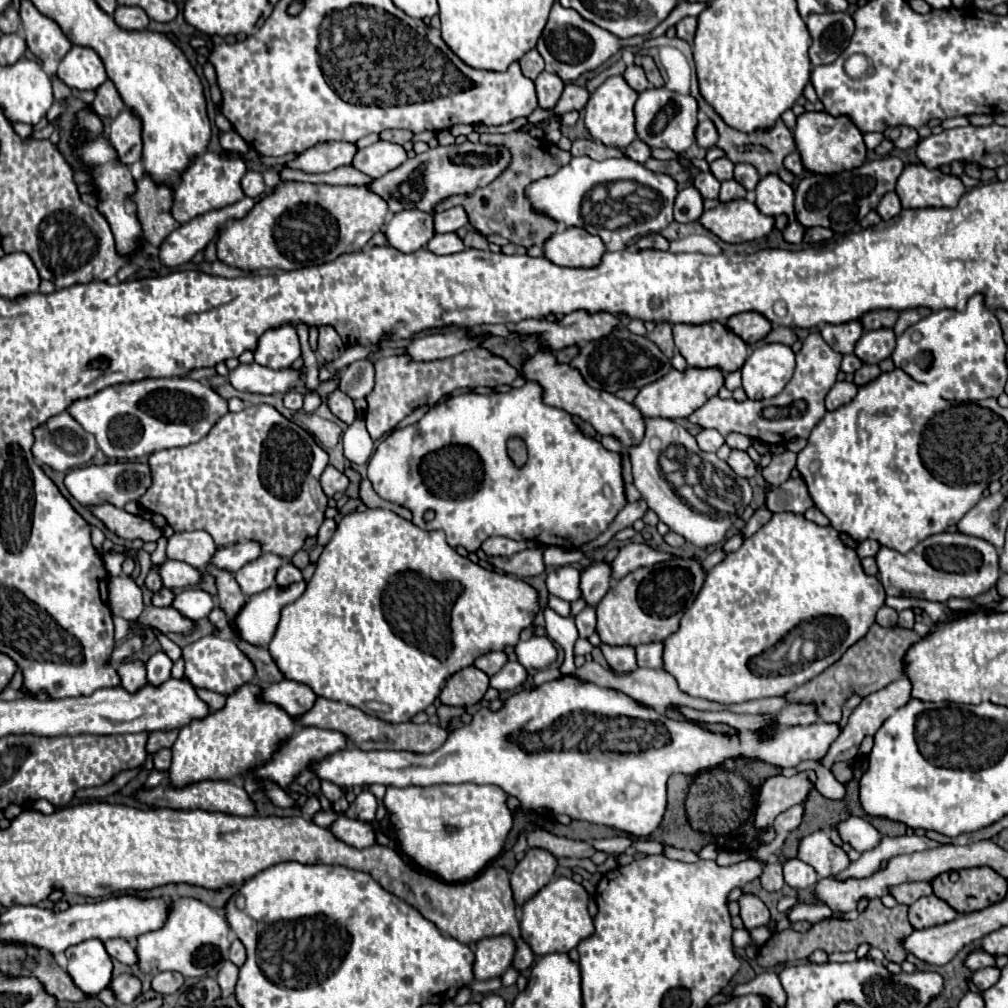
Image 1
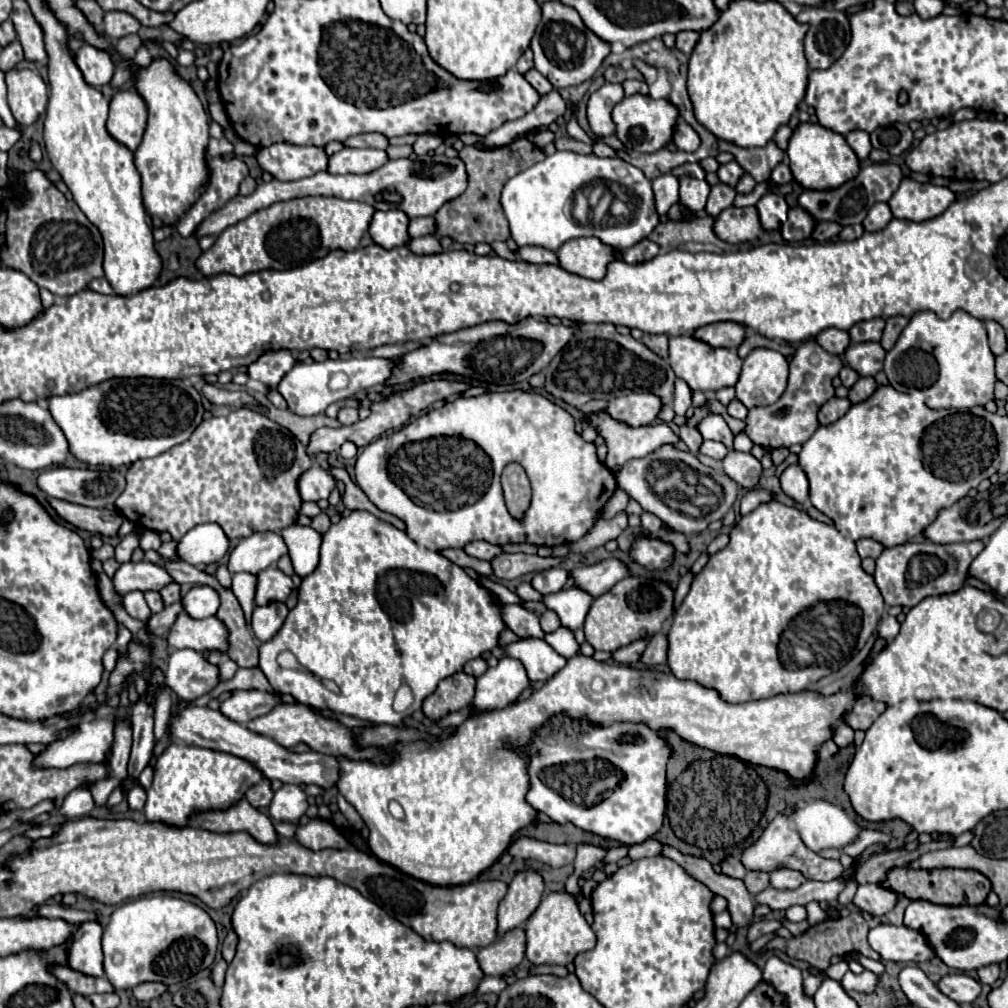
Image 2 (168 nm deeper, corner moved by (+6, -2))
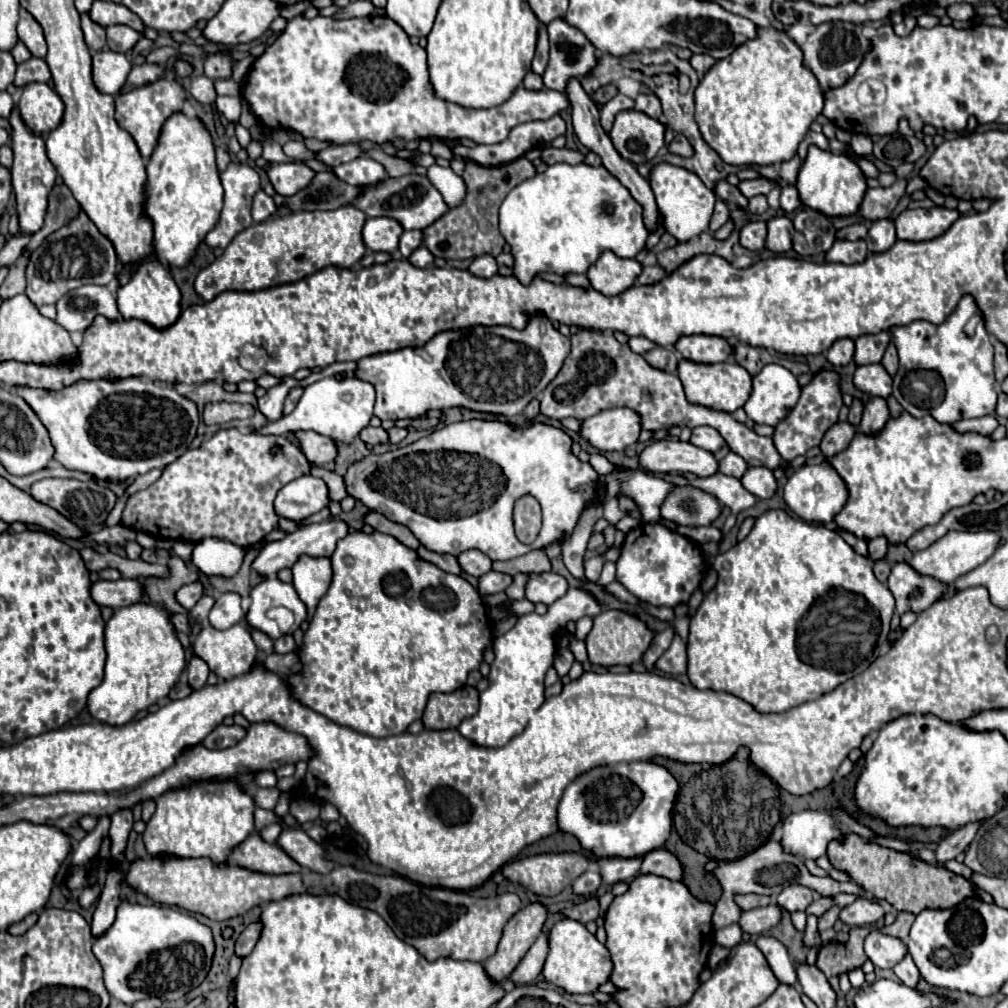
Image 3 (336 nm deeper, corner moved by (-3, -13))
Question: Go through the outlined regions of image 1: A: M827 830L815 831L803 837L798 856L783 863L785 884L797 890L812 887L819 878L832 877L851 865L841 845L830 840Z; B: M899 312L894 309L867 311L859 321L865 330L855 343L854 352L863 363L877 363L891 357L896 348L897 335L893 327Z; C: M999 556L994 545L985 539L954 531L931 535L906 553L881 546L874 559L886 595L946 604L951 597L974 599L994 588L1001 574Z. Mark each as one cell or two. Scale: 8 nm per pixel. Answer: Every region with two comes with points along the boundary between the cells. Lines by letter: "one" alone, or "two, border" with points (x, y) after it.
A: two, border (796, 856), (807, 862), (814, 869), (818, 878)
B: two, border (892, 328), (881, 327), (865, 330)
C: one

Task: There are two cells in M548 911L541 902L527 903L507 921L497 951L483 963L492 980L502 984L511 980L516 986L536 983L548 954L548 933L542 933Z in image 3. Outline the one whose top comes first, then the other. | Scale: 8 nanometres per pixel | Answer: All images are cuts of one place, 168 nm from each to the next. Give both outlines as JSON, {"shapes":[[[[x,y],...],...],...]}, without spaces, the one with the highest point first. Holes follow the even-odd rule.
{"shapes":[[[[541,902],[527,903],[507,921],[497,951],[483,963],[492,980],[502,984],[506,981],[530,946],[542,934],[548,911]]],[[[542,933],[530,946],[516,968],[506,980],[511,980],[516,986],[535,984],[542,974],[543,965],[548,954],[548,933]]]]}

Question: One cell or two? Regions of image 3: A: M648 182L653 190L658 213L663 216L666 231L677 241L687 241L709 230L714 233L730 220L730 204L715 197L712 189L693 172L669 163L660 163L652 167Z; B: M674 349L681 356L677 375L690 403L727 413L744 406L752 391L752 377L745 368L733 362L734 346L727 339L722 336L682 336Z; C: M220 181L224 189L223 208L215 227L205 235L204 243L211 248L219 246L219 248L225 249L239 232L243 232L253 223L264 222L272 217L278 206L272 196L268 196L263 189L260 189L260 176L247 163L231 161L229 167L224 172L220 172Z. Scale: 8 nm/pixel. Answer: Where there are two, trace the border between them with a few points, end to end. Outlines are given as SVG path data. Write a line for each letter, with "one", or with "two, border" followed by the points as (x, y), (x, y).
A: two, border (717, 198), (713, 204), (713, 211), (708, 223), (709, 229)
B: two, border (681, 357), (683, 356), (702, 363), (732, 360)
C: two, border (260, 189), (251, 200), (251, 217), (254, 222)

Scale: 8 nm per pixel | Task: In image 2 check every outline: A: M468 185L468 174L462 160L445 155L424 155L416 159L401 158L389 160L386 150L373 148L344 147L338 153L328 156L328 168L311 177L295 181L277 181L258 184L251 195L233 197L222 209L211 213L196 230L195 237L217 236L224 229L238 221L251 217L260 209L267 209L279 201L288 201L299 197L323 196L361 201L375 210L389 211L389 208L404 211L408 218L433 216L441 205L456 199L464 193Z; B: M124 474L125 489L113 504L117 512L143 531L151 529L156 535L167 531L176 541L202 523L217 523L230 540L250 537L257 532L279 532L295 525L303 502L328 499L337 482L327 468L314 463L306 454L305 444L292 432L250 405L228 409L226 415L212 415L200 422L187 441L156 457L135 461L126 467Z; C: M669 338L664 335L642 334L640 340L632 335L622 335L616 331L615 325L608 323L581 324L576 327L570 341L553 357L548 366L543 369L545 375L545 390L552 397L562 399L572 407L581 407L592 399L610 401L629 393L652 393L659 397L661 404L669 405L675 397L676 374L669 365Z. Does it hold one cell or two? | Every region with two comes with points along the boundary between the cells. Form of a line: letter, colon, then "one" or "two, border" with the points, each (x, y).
A: two, border (389, 160), (368, 172), (360, 174), (352, 172), (333, 174), (327, 169)
B: two, border (314, 463), (295, 482), (296, 491), (302, 502)
C: two, border (639, 340), (653, 351), (667, 361)

